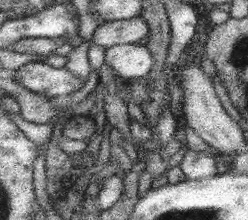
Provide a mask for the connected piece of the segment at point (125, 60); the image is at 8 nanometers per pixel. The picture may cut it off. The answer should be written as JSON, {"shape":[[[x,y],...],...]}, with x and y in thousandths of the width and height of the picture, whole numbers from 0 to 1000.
{"shape":[[[508,200],[435,218],[419,286],[444,291],[504,377],[544,359],[589,359],[617,323],[621,259],[589,209]]]}

